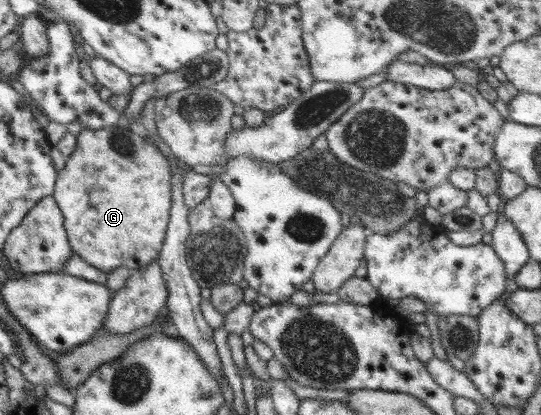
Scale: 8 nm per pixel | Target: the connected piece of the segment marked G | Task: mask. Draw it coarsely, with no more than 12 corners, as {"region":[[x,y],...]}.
{"region":[[127,126],[82,129],[52,194],[105,273],[159,257],[172,174]]}

